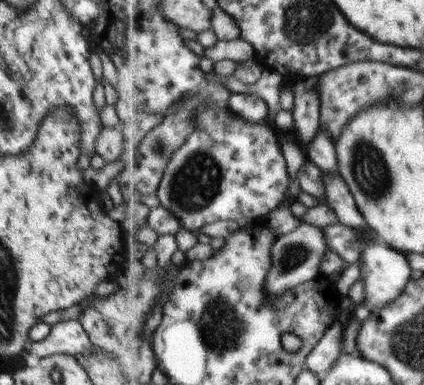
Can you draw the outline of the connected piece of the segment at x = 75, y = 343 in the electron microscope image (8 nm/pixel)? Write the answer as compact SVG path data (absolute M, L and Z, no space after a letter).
M78 320L58 322L51 327L49 335L41 342L31 342L28 352L36 357L52 354L77 356L84 352L93 352L94 346Z

